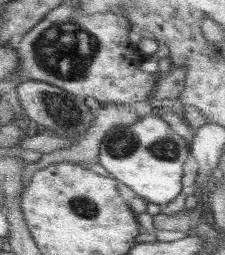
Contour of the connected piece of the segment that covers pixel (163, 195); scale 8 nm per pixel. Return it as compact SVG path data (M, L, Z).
M147 114L131 124L117 124L102 137L98 160L116 180L147 203L165 206L182 191L181 178L191 158L188 139L179 136L160 116Z

